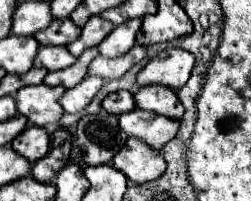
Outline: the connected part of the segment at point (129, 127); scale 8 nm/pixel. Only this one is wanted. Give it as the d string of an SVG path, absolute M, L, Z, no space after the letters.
M133 109L131 113L119 115L119 127L129 137L137 137L151 149L159 151L167 141L175 137L175 133L179 131L179 121L159 117L157 113L143 113L141 109Z

